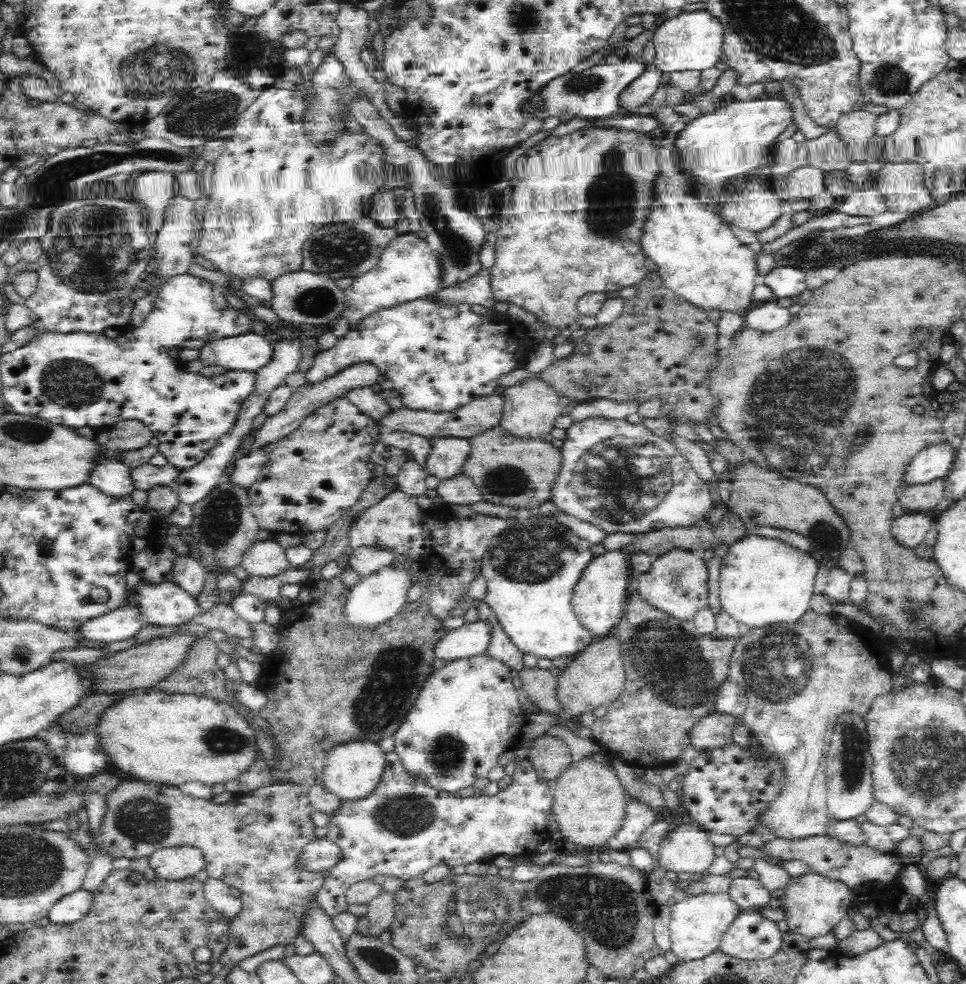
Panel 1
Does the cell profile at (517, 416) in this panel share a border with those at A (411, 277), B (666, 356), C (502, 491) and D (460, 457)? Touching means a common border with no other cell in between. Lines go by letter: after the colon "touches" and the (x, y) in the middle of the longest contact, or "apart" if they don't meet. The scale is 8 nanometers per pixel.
A: apart
B: touches (548, 386)
C: touches (515, 438)
D: apart

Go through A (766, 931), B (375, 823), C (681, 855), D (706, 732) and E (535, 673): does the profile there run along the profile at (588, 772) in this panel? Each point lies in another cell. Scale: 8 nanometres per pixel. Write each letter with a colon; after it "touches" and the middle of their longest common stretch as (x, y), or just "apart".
A: apart
B: touches (553, 798)
C: apart
D: apart
E: apart

